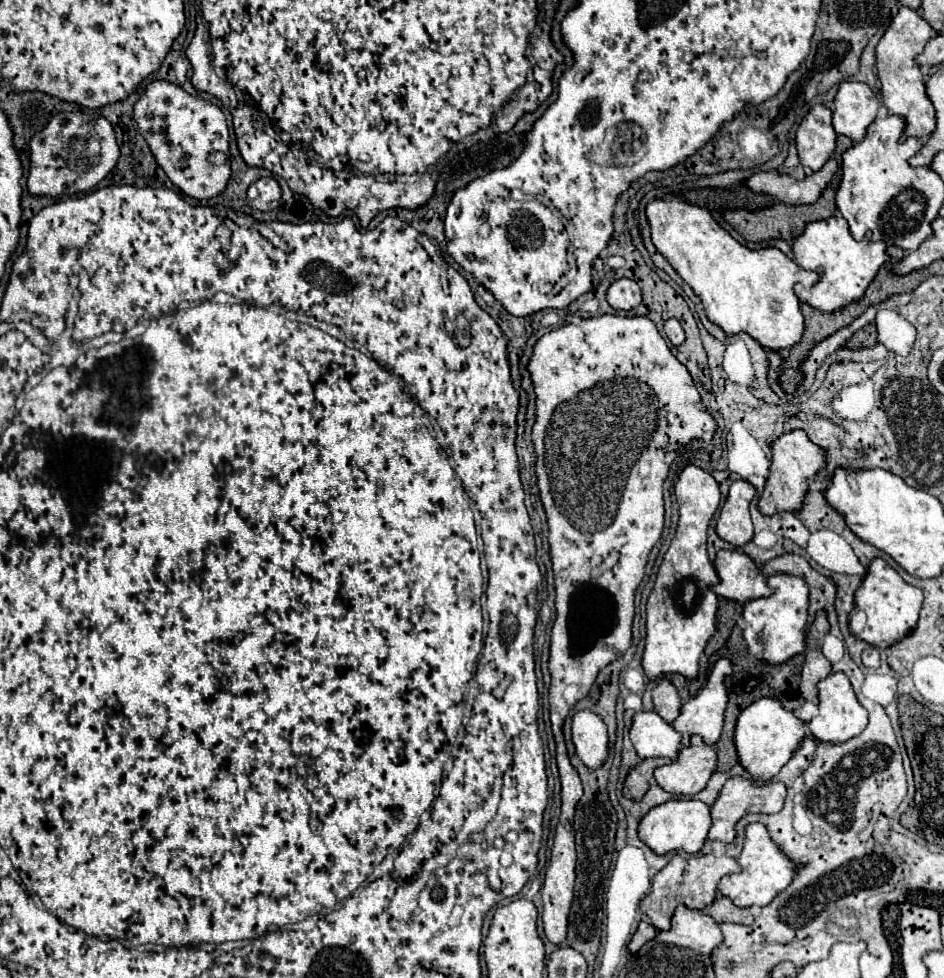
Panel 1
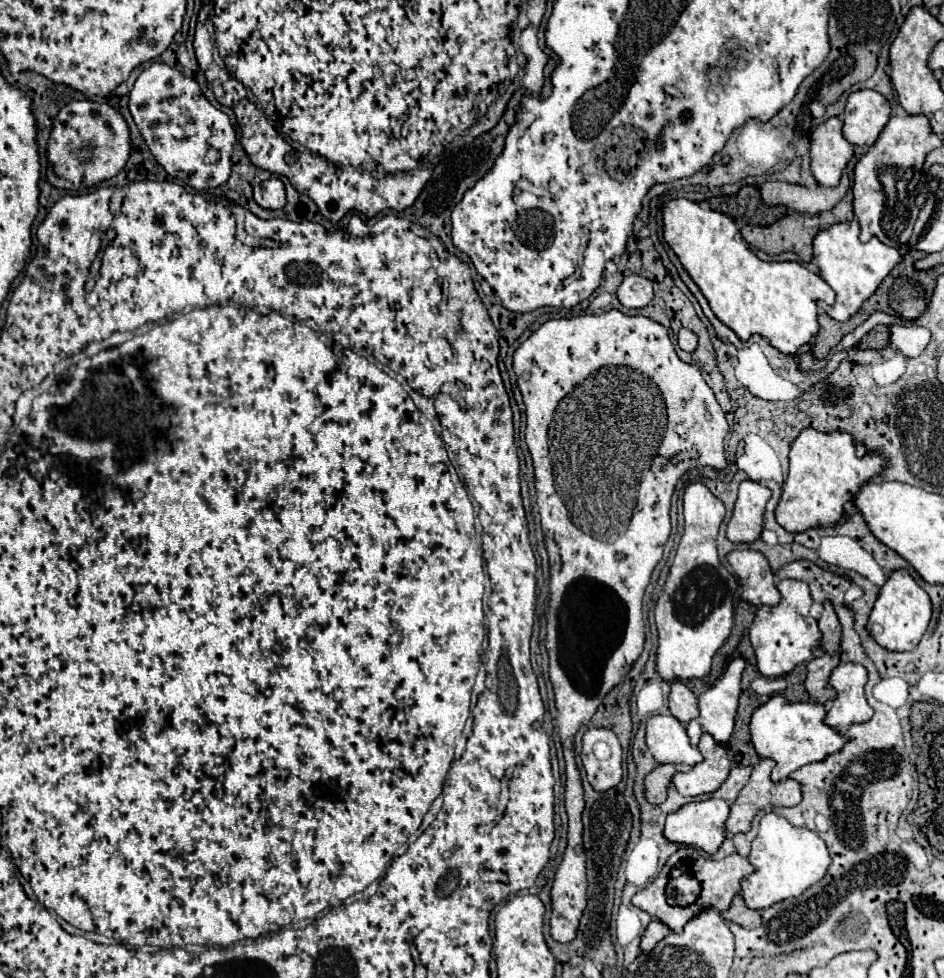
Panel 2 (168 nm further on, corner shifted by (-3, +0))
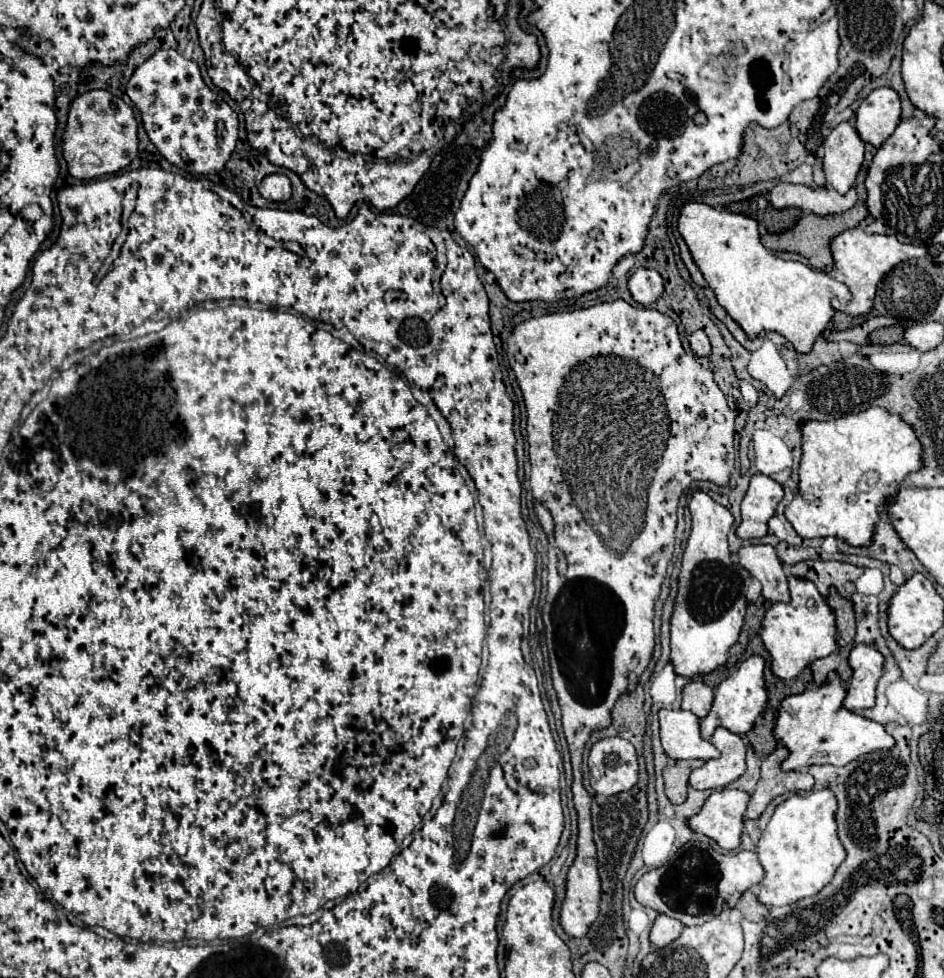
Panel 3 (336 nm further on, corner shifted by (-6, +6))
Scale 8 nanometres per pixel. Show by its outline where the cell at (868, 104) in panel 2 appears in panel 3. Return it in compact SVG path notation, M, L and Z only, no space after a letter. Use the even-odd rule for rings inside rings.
M875 88L861 102L855 120L859 138L875 148L881 146L901 120L901 102L897 92L891 88Z

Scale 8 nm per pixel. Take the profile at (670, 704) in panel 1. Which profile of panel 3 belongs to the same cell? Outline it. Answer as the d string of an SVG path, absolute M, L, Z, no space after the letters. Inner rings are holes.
M689 680L683 688L683 700L681 700L681 708L693 712L697 718L707 716L709 708L713 702L713 690L709 686L705 686L699 680Z

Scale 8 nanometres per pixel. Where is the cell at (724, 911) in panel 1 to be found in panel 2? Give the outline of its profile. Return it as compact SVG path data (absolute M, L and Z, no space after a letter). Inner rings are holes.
M734 896L730 908L726 912L722 912L722 916L734 924L740 924L744 928L758 928L762 924L760 912L758 910L750 910L746 908L742 896Z

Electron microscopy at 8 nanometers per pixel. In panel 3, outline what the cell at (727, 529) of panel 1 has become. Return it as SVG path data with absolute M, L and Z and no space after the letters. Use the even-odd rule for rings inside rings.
M755 474L749 482L747 494L741 502L741 524L737 536L743 540L763 538L767 534L767 520L775 514L783 486L765 474Z

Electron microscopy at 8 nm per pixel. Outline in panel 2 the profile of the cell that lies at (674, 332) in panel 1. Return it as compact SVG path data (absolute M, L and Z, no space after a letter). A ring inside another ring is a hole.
M680 330L678 334L678 346L684 350L684 352L694 352L696 346L698 346L698 336L690 330Z

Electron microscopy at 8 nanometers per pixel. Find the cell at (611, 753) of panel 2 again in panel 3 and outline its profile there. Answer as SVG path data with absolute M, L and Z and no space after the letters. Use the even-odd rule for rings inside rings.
M613 736L597 740L589 750L589 782L597 794L619 794L637 782L637 756L631 742Z

